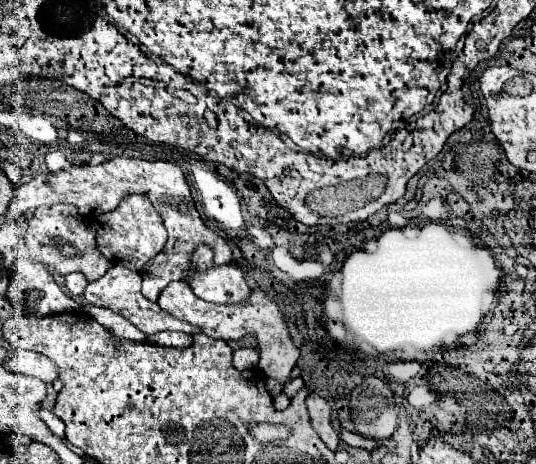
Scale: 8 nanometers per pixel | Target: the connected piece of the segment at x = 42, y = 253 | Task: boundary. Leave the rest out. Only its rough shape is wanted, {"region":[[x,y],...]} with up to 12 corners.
{"region":[[70,204],[38,208],[32,258],[94,282],[114,266]]}

